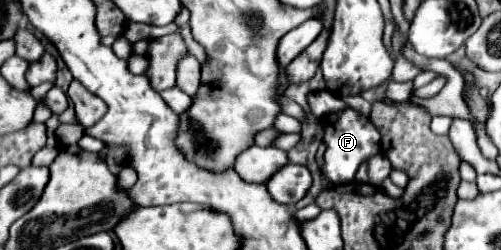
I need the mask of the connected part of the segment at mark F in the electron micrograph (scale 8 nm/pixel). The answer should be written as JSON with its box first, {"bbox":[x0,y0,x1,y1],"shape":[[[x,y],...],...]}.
{"bbox":[323,108,381,184],"shape":[[[351,108],[325,116],[323,126],[325,126],[325,144],[327,144],[327,150],[323,154],[323,174],[331,184],[353,182],[361,162],[367,162],[371,156],[381,152],[377,128],[371,124],[371,120],[367,116],[363,116]]]}

